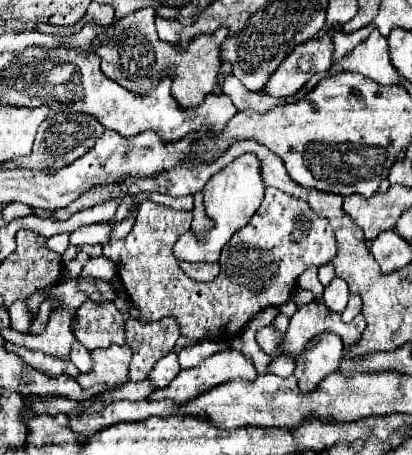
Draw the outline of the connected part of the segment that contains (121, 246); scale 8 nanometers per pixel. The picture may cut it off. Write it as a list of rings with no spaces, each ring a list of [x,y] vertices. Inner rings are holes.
[[[268,186],[262,206],[256,210],[250,222],[242,230],[238,230],[224,246],[220,260],[220,274],[212,282],[196,282],[184,274],[184,270],[178,266],[178,260],[172,254],[172,244],[174,240],[178,240],[178,233],[189,230],[192,220],[193,214],[188,210],[174,210],[164,204],[144,200],[138,206],[138,216],[130,234],[122,240],[112,240],[104,246],[104,256],[108,256],[120,266],[118,272],[124,290],[128,292],[130,300],[140,308],[142,318],[154,322],[164,316],[174,316],[178,320],[182,336],[186,336],[192,342],[234,338],[256,312],[268,306],[280,306],[288,302],[290,296],[294,294],[298,276],[312,266],[328,264],[336,256],[338,248],[330,222],[318,216],[310,208],[310,204],[306,204],[306,200]]]

